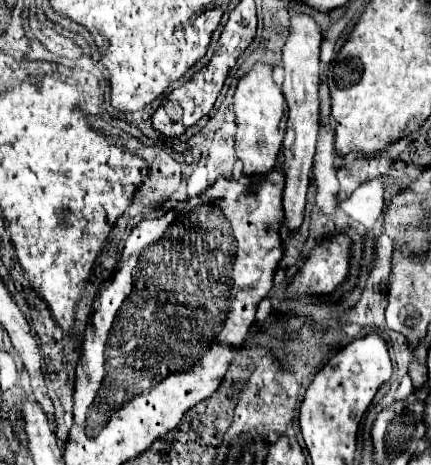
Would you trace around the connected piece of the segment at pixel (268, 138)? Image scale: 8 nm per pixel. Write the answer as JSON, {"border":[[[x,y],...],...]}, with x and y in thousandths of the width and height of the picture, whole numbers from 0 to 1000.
{"border":[[[596,131],[578,157],[568,157],[545,191],[545,256],[550,256],[550,342],[564,346],[564,372],[624,372],[643,351],[643,329],[661,290],[661,204],[633,170],[633,144],[615,131]]]}

